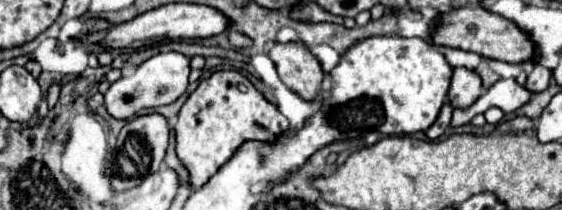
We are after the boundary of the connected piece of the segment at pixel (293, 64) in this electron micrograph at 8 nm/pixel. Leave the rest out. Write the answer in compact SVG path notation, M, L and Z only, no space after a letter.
M273 43L267 55L273 59L279 79L299 97L313 101L321 89L323 69L305 43Z

